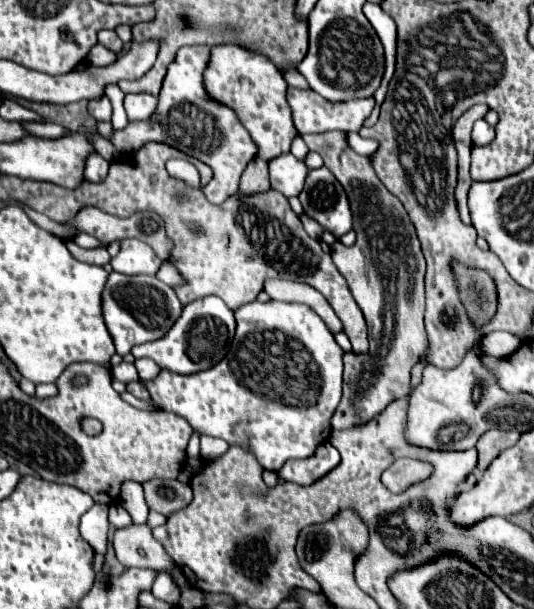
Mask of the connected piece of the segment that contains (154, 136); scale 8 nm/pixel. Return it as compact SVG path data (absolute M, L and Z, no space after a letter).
M184 46L178 50L174 62L168 66L168 74L164 78L158 108L154 116L146 122L130 122L124 130L114 132L112 144L118 148L118 152L134 152L144 142L166 142L198 160L208 164L214 170L214 178L204 188L206 198L212 204L222 204L226 198L238 192L240 174L244 172L246 164L256 156L256 144L252 142L250 134L242 128L236 114L214 102L204 86L202 86L202 72L206 68L210 56L208 46Z

